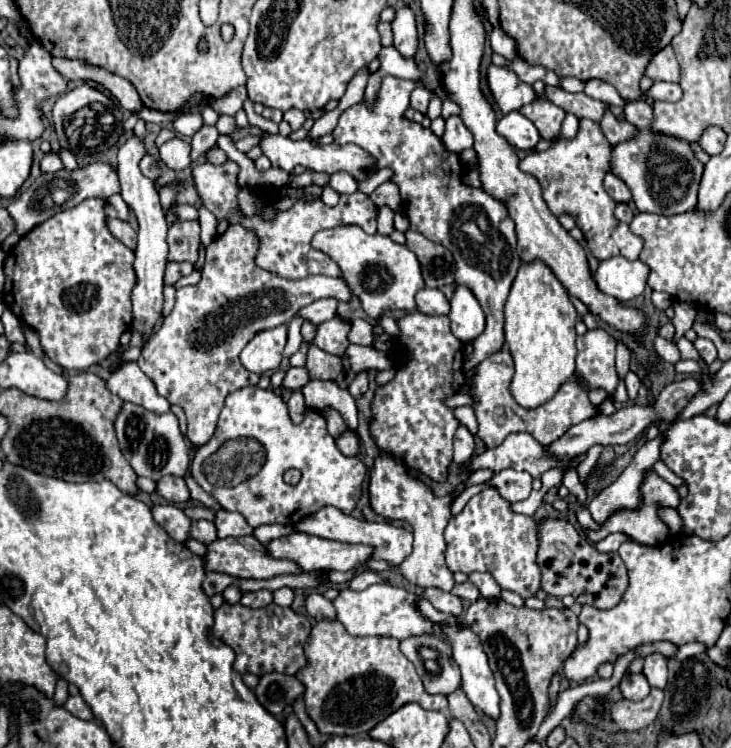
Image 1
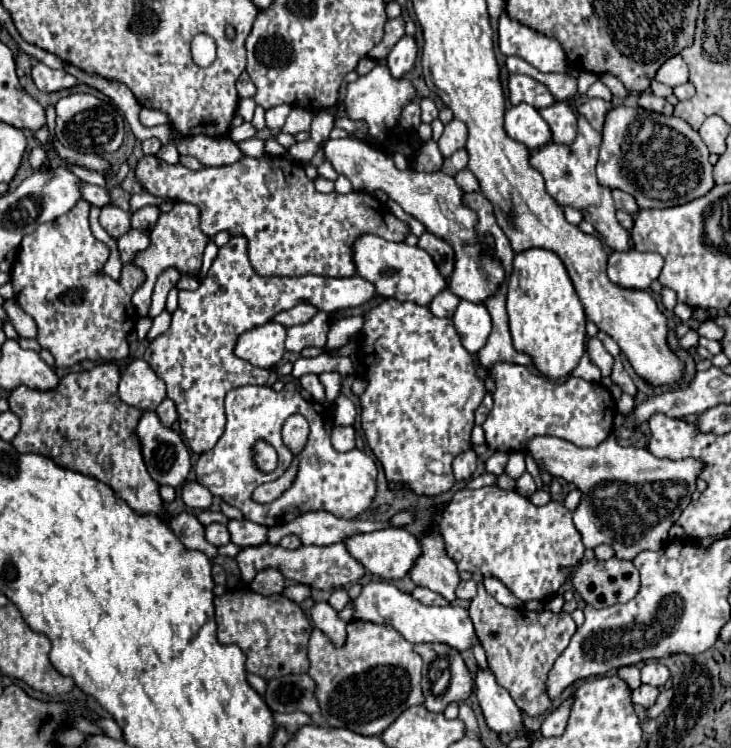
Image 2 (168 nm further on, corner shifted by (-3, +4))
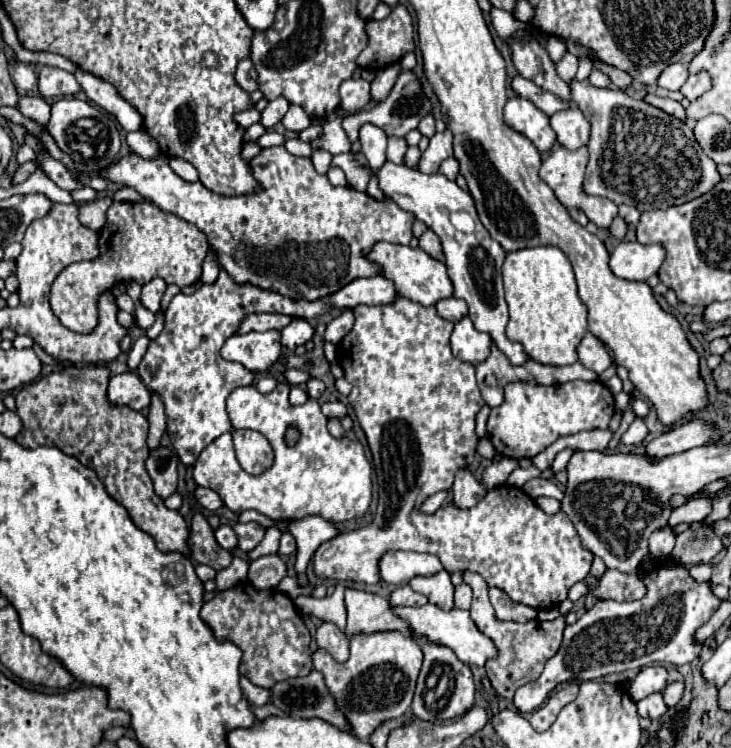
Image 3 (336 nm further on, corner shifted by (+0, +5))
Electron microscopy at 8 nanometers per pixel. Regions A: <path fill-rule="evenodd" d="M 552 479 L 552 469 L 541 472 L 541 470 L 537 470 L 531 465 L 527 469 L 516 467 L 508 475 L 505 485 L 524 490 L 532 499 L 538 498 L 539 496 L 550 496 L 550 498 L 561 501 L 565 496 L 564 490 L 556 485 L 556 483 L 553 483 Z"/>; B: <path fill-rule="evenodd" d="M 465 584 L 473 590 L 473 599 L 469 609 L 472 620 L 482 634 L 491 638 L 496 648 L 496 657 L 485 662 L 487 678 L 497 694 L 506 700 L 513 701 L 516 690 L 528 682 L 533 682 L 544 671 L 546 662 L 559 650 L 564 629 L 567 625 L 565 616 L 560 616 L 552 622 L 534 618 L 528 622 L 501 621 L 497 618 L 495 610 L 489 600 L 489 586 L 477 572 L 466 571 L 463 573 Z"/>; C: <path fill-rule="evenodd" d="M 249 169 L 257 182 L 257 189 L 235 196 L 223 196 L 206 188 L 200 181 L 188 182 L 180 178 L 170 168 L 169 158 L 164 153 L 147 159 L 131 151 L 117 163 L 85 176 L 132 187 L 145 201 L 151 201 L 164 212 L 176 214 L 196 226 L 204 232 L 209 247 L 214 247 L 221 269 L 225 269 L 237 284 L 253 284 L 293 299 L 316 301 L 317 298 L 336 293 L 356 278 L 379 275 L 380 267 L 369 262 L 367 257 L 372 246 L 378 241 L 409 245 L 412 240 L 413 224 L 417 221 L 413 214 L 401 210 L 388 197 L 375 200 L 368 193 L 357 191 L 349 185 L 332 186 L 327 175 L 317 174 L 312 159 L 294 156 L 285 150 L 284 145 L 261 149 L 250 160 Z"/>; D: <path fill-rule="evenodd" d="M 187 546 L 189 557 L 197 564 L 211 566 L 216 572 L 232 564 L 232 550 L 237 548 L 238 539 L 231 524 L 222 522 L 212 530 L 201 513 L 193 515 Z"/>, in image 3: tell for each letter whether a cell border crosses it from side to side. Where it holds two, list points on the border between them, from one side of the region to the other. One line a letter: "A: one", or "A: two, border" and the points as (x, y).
A: two, border (551, 480), (540, 476), (531, 477), (521, 488)
B: one
C: one
D: two, border (214, 530), (213, 537), (215, 541), (221, 547), (231, 551)

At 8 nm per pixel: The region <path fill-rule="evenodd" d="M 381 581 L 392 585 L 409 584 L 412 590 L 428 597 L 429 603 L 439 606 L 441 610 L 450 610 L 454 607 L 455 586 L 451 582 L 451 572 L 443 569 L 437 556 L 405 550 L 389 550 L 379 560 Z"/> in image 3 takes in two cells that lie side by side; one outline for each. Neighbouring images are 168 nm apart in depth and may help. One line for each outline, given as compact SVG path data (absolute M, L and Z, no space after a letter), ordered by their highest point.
M389 550L379 560L381 581L397 586L409 584L415 577L431 576L442 569L437 556L413 551Z
M442 569L428 577L415 577L409 585L415 592L428 597L429 603L439 606L441 610L450 610L454 607L455 586L451 582L451 572Z

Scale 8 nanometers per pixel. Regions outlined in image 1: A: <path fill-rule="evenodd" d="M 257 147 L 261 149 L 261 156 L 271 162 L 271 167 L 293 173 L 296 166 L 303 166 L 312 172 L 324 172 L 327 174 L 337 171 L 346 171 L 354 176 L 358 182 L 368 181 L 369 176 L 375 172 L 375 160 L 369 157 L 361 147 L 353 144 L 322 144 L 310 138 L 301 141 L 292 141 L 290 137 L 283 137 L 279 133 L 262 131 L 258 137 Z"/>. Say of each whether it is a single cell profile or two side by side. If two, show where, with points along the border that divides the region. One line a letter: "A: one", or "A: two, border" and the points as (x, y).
A: one

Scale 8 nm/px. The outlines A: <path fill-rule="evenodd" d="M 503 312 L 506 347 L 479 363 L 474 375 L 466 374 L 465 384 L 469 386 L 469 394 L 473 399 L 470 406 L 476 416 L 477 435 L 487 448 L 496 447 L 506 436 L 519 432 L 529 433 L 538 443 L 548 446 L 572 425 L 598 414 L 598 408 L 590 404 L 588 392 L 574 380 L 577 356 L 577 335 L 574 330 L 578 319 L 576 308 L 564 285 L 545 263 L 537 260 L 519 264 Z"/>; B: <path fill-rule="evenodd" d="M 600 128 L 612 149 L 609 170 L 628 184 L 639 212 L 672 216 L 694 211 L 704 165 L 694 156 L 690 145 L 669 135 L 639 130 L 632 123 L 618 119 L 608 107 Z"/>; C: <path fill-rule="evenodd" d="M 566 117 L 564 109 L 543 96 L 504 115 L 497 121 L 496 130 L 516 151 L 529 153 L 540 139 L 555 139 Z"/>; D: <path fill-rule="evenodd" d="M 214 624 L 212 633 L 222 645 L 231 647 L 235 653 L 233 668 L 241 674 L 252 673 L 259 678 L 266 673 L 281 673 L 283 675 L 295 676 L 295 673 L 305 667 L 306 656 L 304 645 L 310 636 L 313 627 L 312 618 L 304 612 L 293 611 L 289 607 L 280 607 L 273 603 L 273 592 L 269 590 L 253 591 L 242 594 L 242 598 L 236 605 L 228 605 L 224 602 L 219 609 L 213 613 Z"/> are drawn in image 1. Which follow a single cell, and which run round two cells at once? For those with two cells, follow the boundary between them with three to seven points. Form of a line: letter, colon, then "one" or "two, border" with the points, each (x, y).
A: two, border (506, 346), (514, 366), (509, 393), (525, 408), (546, 402), (573, 377)
B: two, border (639, 130), (634, 138), (613, 146)
C: two, border (517, 111), (523, 114), (537, 128), (541, 138)
D: two, border (238, 602), (250, 608), (259, 608), (272, 602)

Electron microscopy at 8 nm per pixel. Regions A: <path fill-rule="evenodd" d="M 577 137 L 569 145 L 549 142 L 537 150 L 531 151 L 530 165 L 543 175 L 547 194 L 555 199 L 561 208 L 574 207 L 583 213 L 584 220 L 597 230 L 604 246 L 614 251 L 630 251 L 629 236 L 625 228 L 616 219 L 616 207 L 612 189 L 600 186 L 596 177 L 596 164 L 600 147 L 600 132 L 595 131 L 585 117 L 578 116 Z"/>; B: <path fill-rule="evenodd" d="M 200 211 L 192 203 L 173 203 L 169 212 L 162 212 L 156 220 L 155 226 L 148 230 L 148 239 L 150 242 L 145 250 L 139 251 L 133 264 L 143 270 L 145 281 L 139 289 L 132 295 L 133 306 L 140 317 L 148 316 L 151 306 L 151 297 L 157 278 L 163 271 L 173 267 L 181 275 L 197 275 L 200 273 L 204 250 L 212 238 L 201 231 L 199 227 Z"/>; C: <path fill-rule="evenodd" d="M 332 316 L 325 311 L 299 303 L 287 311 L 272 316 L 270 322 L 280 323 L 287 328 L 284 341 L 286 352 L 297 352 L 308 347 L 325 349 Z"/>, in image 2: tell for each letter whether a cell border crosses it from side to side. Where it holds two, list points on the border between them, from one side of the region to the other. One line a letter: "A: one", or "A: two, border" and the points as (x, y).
A: one
B: one
C: two, border (318, 312), (309, 320), (287, 328)

